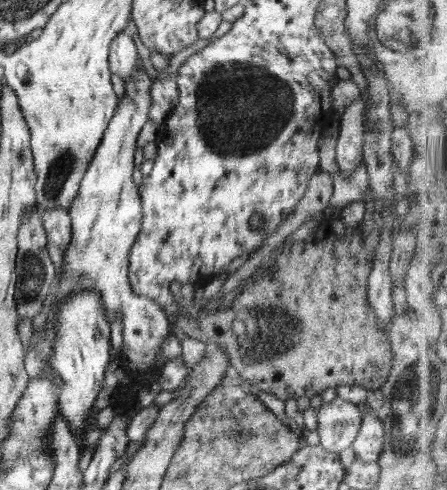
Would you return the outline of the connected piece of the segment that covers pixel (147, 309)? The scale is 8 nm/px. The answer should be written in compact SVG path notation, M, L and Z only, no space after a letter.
M141 61L137 63L137 73L135 81L125 82L125 95L118 102L115 114L111 117L111 122L105 129L103 139L93 156L87 168L87 173L81 182L80 192L77 194L73 205L71 206L70 220L72 221L71 242L65 252L65 262L63 262L63 272L61 272L61 283L58 283L58 292L54 297L54 304L49 308L49 318L43 328L43 340L37 344L35 351L39 353L39 358L46 361L49 367L57 373L57 370L51 366L49 355L55 339L55 317L57 309L70 292L74 290L97 290L101 292L102 303L105 303L105 315L107 321L115 319L115 315L121 315L121 336L124 343L122 356L124 356L128 366L133 369L148 369L159 363L159 353L161 353L161 343L169 335L169 320L167 312L161 305L155 303L152 299L133 293L132 286L129 283L129 253L133 247L133 241L139 236L142 222L141 197L138 187L132 180L133 173L137 168L134 165L134 157L137 147L137 137L143 126L149 121L149 108L151 108L151 84L153 84L151 75L143 69Z

